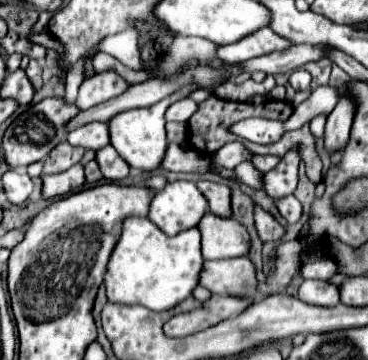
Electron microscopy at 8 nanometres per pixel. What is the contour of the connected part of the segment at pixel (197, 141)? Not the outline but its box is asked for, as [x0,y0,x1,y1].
[189,95,293,155]

